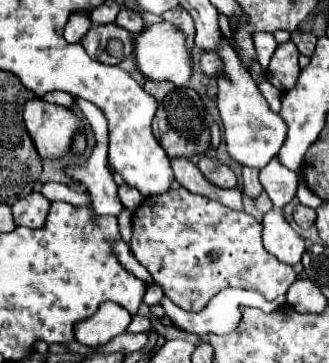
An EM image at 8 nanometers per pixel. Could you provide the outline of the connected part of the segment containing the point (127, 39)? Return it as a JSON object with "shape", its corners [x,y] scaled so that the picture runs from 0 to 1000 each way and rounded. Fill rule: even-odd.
{"shape":[[[350,63],[337,69],[295,69],[295,74],[277,74],[277,85],[252,102],[246,124],[252,135],[264,140],[264,152],[301,174],[319,174],[319,179],[356,179],[362,163],[350,157],[331,157],[325,140],[319,140],[319,124],[331,107],[368,107],[374,124],[380,124],[380,157],[392,157],[404,146],[404,102],[392,85],[356,74]]]}

